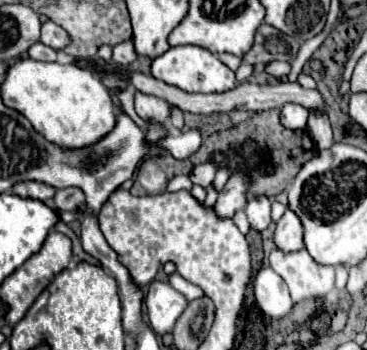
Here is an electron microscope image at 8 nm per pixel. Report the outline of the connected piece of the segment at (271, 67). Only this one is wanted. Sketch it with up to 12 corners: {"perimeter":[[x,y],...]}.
{"perimeter":[[274,61],[265,65],[265,73],[275,79],[288,75],[291,64]]}

